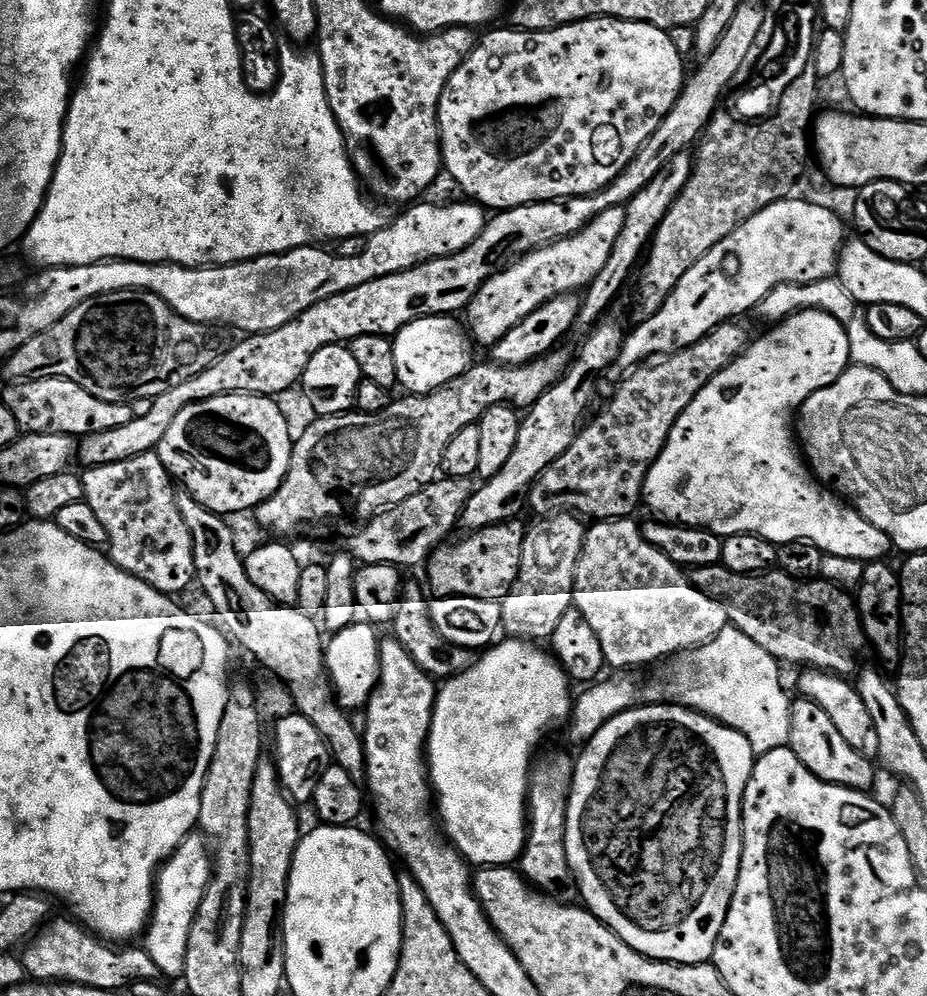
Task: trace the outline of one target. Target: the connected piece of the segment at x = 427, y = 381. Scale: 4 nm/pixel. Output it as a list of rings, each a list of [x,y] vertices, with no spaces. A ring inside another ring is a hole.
[[[423,316],[408,323],[393,337],[394,360],[398,371],[397,383],[411,395],[424,395],[440,389],[467,372],[473,362],[472,340],[463,323],[455,317]]]

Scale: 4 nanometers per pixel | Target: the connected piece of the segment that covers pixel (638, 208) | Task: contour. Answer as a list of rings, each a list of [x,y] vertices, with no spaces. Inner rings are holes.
[[[691,151],[678,154],[678,158],[674,158],[674,162],[670,162],[668,170],[658,174],[658,178],[654,178],[654,182],[650,182],[650,186],[646,186],[646,190],[642,190],[642,194],[634,194],[632,201],[624,208],[626,222],[622,226],[622,234],[610,254],[610,262],[606,262],[606,266],[598,274],[598,278],[594,278],[588,285],[584,294],[586,296],[583,295],[576,319],[575,331],[577,333],[591,332],[601,320],[609,315],[608,307],[619,298],[620,291],[627,286],[628,279],[632,276],[632,271],[635,268],[637,271],[642,257],[649,251],[652,237],[656,235],[662,218],[666,218],[670,206],[674,206],[674,202],[682,194],[686,182],[690,182],[693,163],[694,156]]]

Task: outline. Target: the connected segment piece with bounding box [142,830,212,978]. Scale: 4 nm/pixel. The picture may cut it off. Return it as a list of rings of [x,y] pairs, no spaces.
[[[193,830],[183,842],[176,847],[176,851],[160,865],[156,877],[156,903],[152,906],[151,921],[142,936],[142,948],[148,952],[154,960],[158,970],[165,977],[184,975],[184,959],[186,958],[186,946],[190,942],[190,930],[194,926],[194,918],[198,914],[198,906],[202,906],[202,898],[208,889],[208,883],[212,877],[212,858],[210,844],[203,832]]]

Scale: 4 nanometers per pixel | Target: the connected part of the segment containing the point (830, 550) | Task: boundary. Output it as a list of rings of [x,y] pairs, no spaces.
[[[807,308],[804,312],[796,312],[792,316],[787,316],[773,328],[776,329],[762,337],[761,340],[753,339],[744,353],[736,360],[729,362],[726,370],[719,372],[709,384],[702,386],[702,390],[696,395],[694,402],[690,402],[690,406],[686,406],[686,410],[682,410],[678,422],[674,422],[670,434],[666,438],[666,446],[662,450],[662,454],[658,454],[654,466],[650,466],[650,470],[646,474],[643,503],[646,508],[648,504],[649,510],[652,511],[649,513],[657,520],[662,520],[666,524],[685,524],[687,528],[705,528],[721,538],[754,534],[766,538],[777,546],[805,540],[821,548],[825,556],[837,556],[861,562],[883,561],[887,557],[884,555],[893,551],[892,539],[886,534],[882,534],[882,530],[878,530],[878,526],[866,522],[866,518],[862,514],[858,514],[851,504],[842,503],[841,497],[837,496],[831,488],[825,488],[812,475],[812,470],[808,467],[801,449],[798,447],[797,437],[794,435],[794,421],[797,419],[800,407],[806,402],[806,398],[810,398],[810,394],[830,386],[850,366],[852,355],[850,354],[850,338],[845,321],[818,311],[816,308]]]

